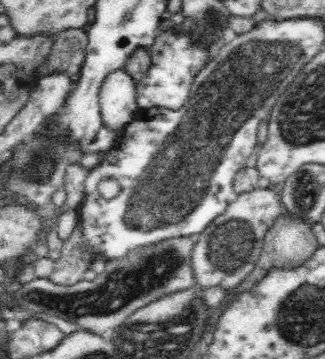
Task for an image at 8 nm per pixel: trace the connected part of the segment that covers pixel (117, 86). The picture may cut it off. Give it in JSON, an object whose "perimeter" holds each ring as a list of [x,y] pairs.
{"perimeter":[[[120,68],[108,74],[99,89],[102,124],[116,135],[137,112],[136,84],[126,69]]]}

